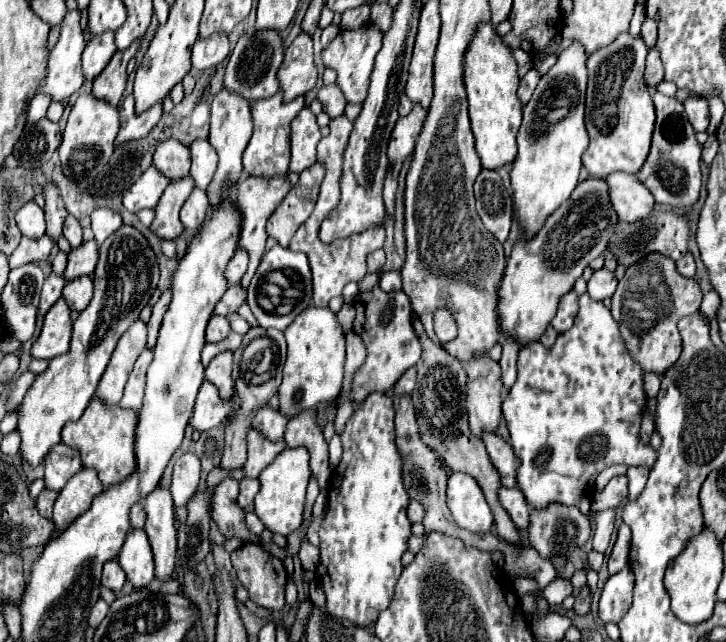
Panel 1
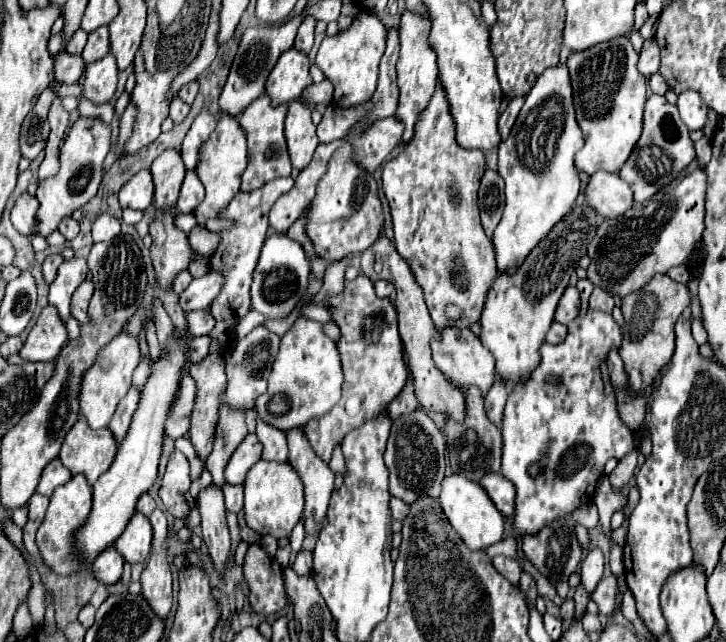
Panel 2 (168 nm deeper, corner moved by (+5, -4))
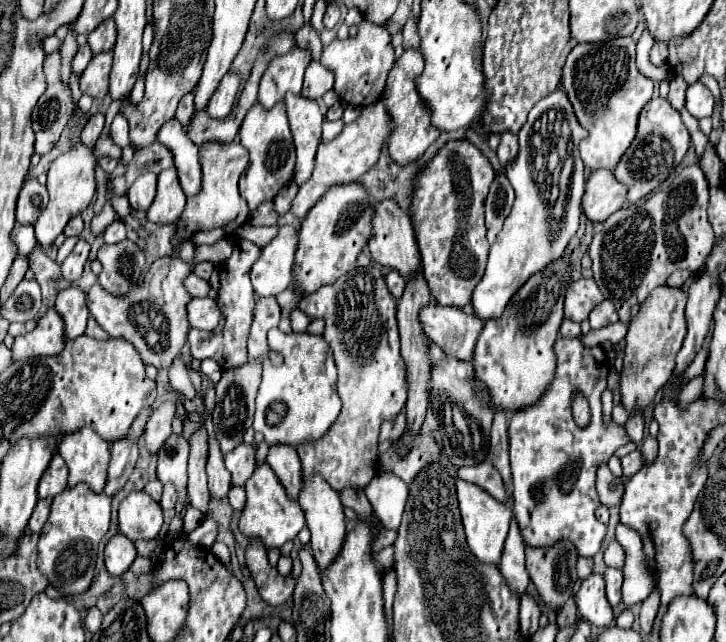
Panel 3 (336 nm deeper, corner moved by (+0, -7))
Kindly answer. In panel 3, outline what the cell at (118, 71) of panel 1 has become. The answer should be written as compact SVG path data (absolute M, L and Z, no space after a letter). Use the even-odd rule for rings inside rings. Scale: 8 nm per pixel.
M110 51L94 55L92 61L88 63L86 71L80 75L82 93L86 93L94 99L102 99L108 93L110 67L112 67L112 53Z

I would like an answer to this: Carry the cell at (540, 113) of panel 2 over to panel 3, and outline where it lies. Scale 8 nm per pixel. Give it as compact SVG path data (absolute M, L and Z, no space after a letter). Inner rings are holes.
M556 89L550 95L542 97L530 109L528 121L524 123L524 127L518 133L518 143L520 143L518 157L514 159L514 163L510 163L506 167L506 175L516 191L516 201L514 201L510 217L504 223L504 229L498 235L498 241L490 247L490 257L488 257L484 277L480 279L480 283L476 285L476 289L472 293L474 313L482 321L500 319L508 301L528 281L528 277L532 277L536 271L542 271L548 263L552 263L564 255L568 241L572 239L572 235L578 229L580 199L582 199L584 181L586 181L584 165L582 165L582 159L578 153L578 143L584 137L586 137L586 131L580 127L576 115L572 111L572 105L562 89Z

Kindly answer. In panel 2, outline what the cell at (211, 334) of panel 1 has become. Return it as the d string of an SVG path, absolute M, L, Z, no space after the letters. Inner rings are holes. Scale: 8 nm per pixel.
M207 310L187 312L187 326L191 336L205 336L215 328L215 318Z

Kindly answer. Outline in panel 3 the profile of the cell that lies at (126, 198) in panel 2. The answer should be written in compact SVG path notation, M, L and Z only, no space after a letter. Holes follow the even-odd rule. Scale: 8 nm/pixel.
M142 173L128 189L126 197L134 209L146 211L156 195L156 175L154 173Z

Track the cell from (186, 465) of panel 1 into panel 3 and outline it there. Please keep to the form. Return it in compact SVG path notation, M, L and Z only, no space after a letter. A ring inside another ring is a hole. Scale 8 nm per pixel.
M172 433L166 443L158 451L158 479L166 483L174 483L178 487L178 503L176 511L182 511L182 503L186 499L186 463L190 455L190 445L184 437Z

